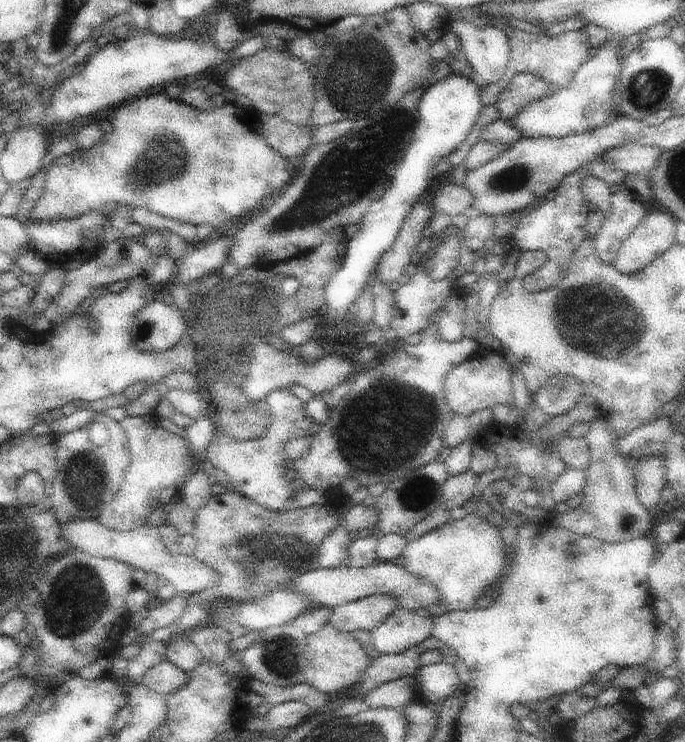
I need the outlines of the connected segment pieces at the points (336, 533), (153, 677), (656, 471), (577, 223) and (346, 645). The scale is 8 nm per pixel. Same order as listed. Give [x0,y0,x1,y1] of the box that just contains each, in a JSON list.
[[317,524,353,570],[141,660,189,698],[635,454,665,510],[511,166,591,294],[305,624,371,696]]

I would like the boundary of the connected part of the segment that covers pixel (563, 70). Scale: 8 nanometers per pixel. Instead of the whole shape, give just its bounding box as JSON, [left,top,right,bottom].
[481,26,593,106]

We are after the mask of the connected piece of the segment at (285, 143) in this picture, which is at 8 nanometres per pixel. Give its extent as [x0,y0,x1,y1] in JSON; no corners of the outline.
[259,114,313,162]

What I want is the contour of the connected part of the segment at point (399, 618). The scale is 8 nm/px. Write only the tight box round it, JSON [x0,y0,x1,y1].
[369,606,435,654]

